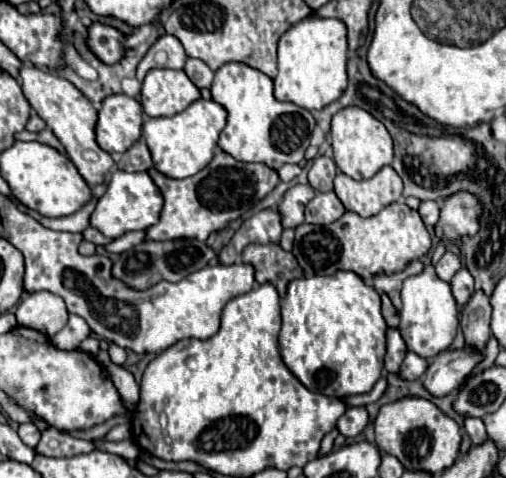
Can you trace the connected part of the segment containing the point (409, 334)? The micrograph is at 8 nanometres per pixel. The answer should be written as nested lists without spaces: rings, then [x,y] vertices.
[[[432,265],[424,267],[420,275],[408,277],[402,285],[402,311],[400,311],[400,335],[408,347],[408,351],[414,351],[422,357],[434,357],[440,351],[448,349],[454,341],[456,329],[458,329],[458,309],[456,301],[450,291],[450,283],[438,279]]]

